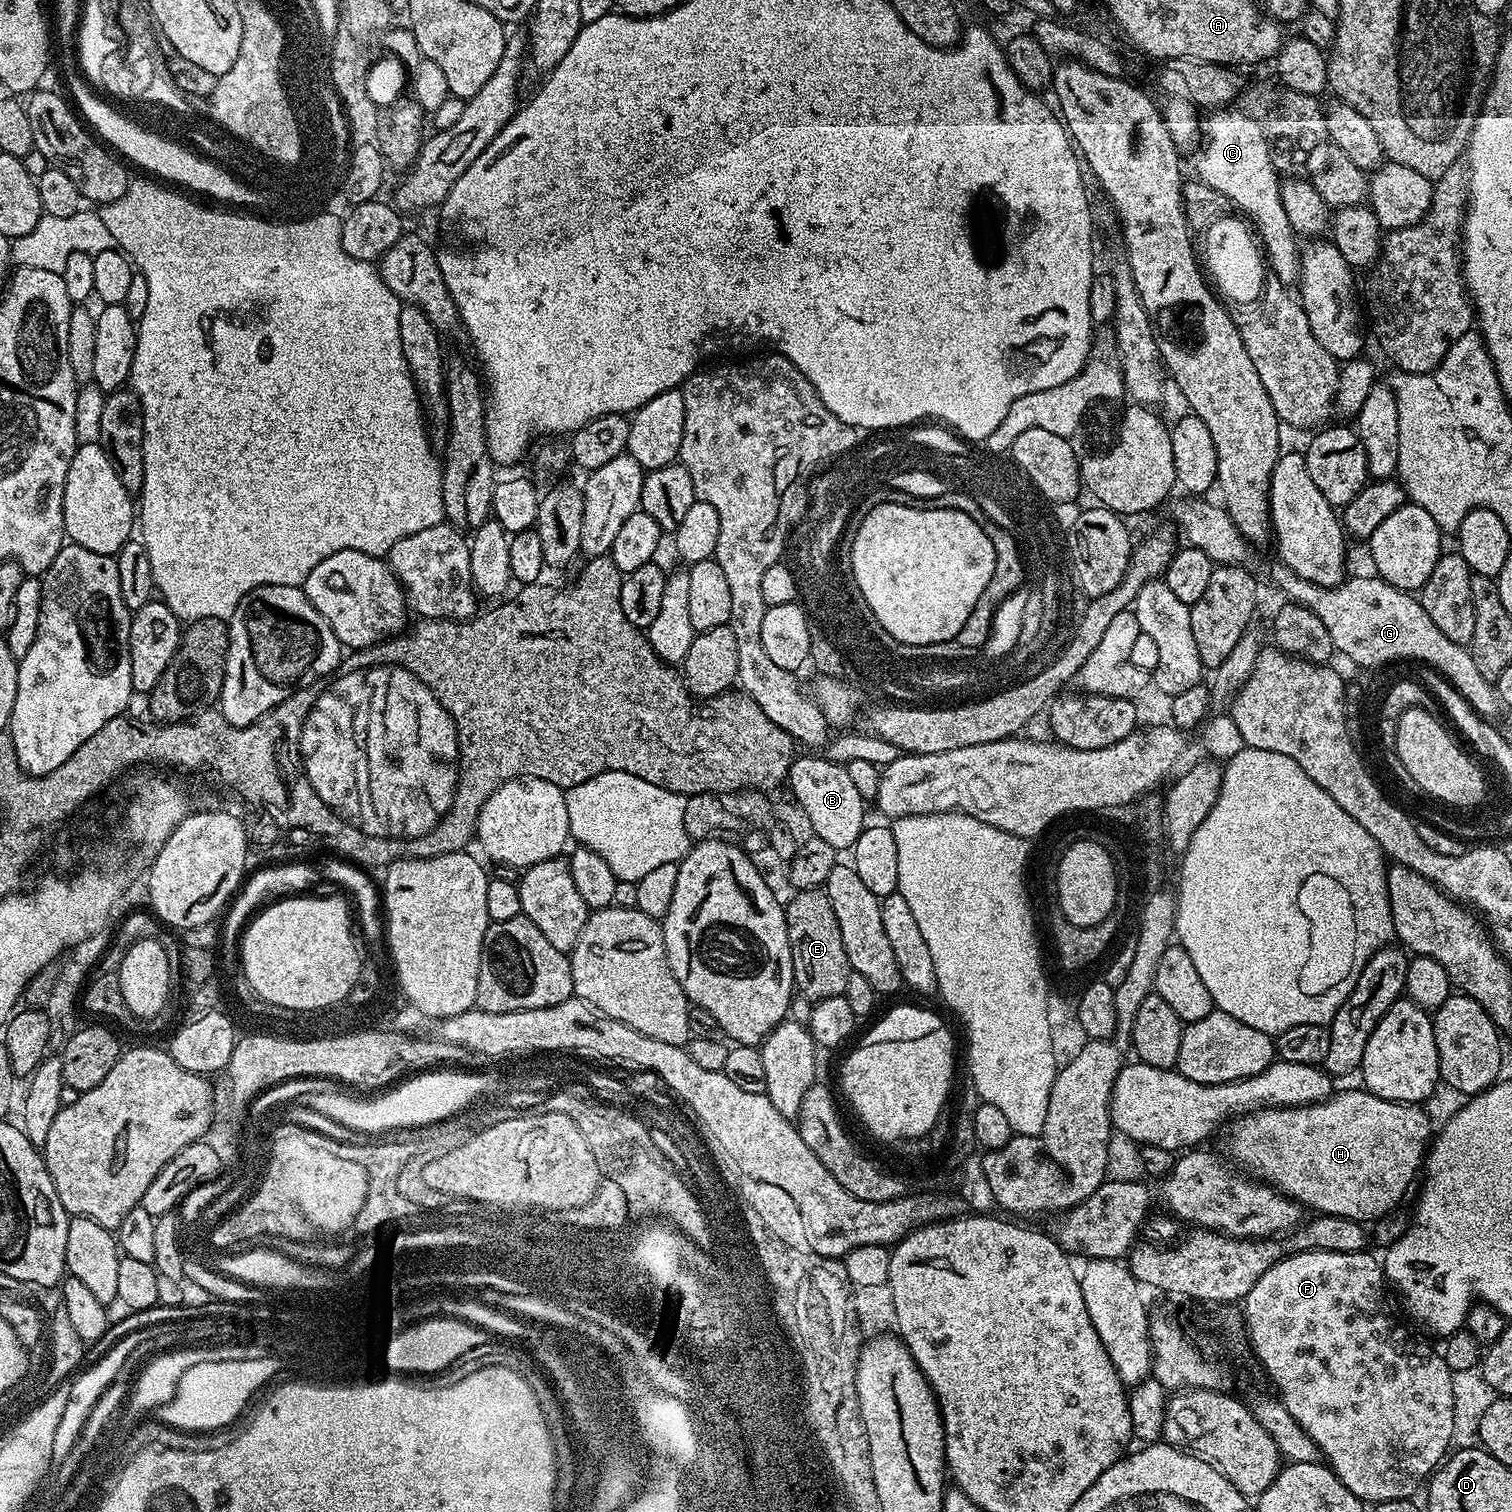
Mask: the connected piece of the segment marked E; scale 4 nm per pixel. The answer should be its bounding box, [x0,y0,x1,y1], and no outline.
[784,888,853,1002]

